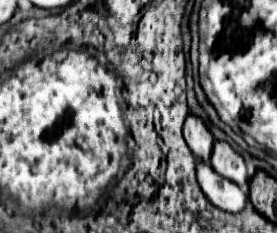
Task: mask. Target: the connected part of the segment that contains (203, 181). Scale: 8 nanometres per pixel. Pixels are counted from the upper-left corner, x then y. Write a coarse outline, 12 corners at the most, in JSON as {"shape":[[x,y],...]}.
{"shape":[[207,163],[197,165],[205,197],[221,211],[239,215],[247,195]]}

